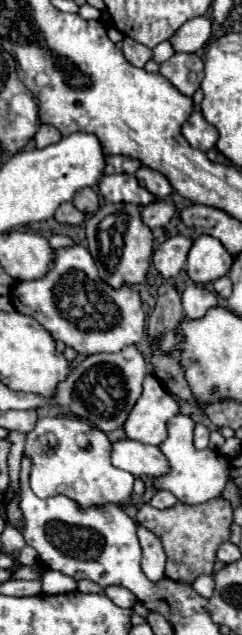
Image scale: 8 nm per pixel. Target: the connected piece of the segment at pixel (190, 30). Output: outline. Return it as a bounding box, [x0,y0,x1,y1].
[170,17,210,53]

